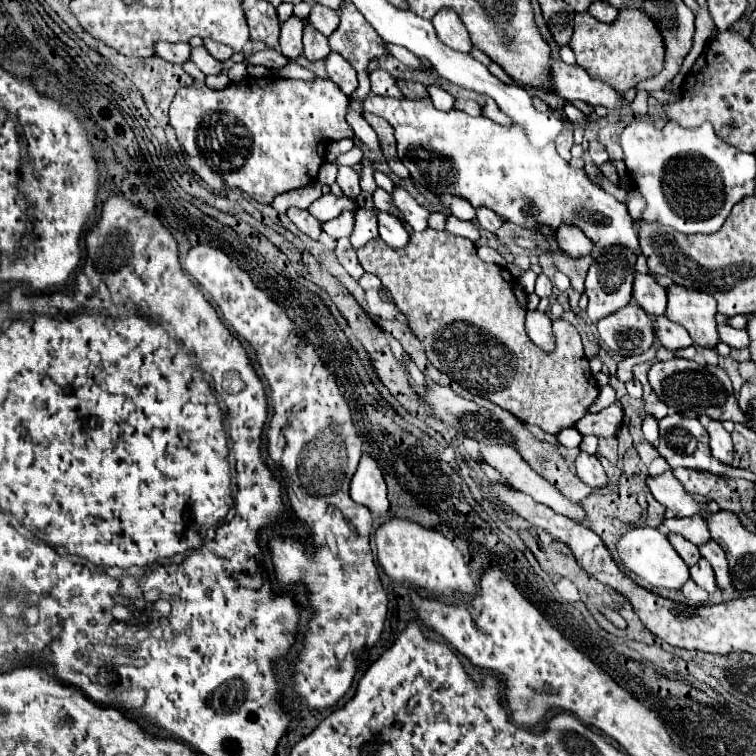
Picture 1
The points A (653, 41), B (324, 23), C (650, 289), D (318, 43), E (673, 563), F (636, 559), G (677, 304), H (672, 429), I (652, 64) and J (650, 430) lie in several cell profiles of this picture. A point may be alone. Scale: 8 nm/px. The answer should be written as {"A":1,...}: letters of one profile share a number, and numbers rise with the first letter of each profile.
{"A":1,"B":2,"C":3,"D":4,"E":5,"F":5,"G":6,"H":7,"I":1,"J":8}

